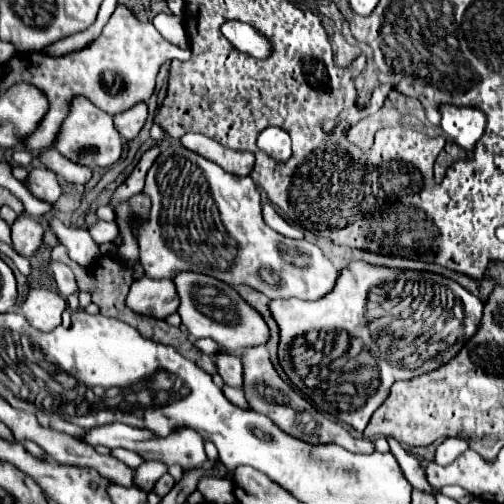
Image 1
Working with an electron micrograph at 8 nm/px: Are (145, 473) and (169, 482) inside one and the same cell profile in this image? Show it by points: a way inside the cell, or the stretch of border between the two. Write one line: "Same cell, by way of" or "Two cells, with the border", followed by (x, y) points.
Two cells, with the border (152, 491), (154, 484), (167, 471)

